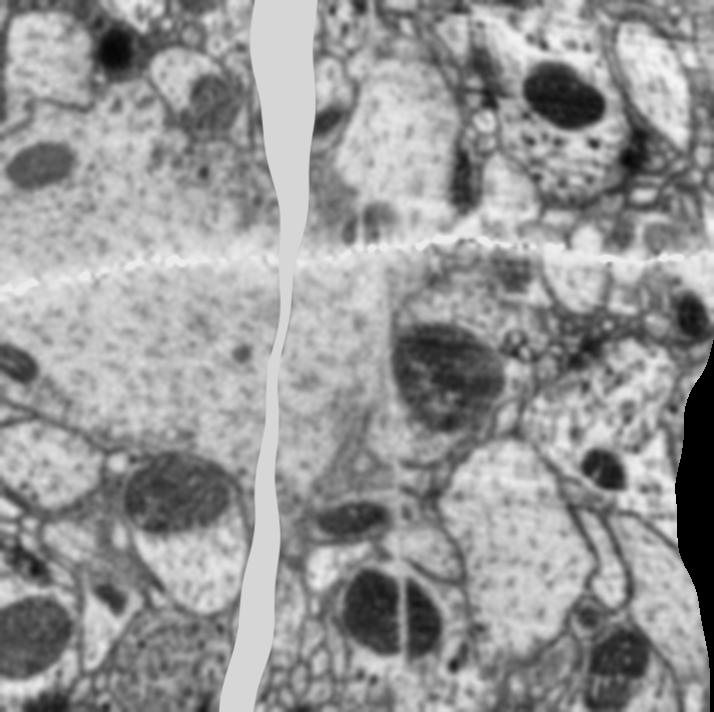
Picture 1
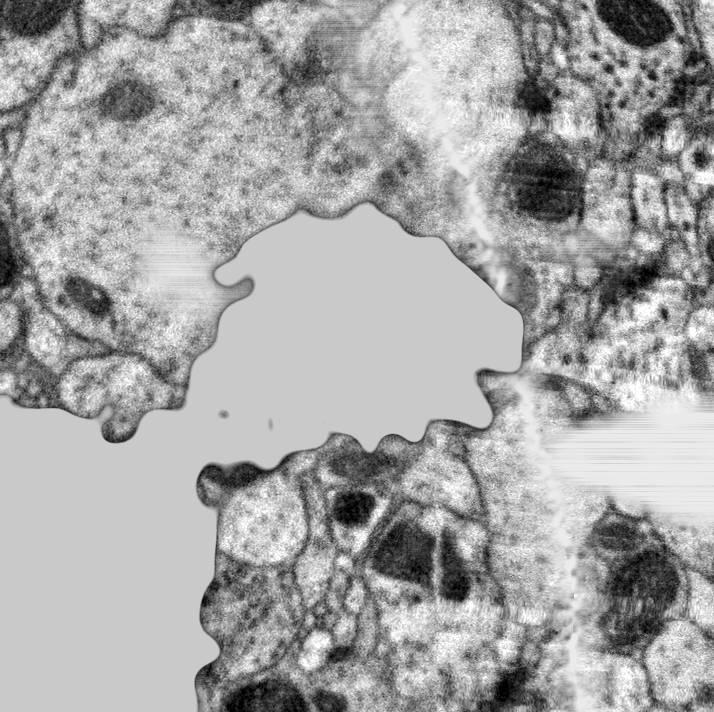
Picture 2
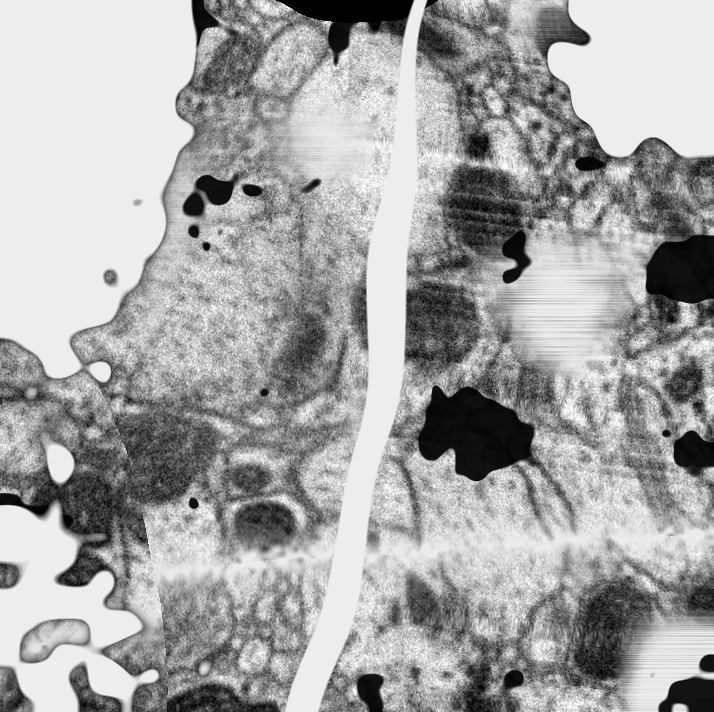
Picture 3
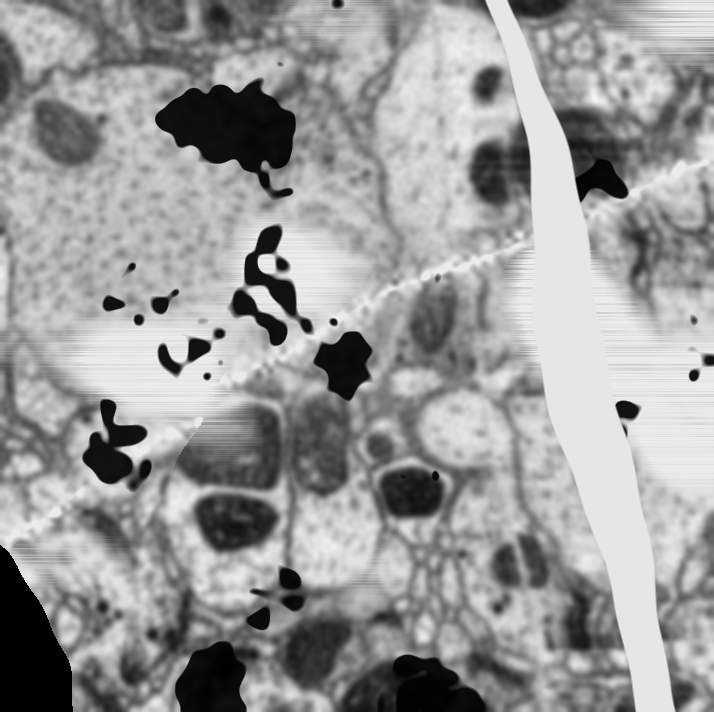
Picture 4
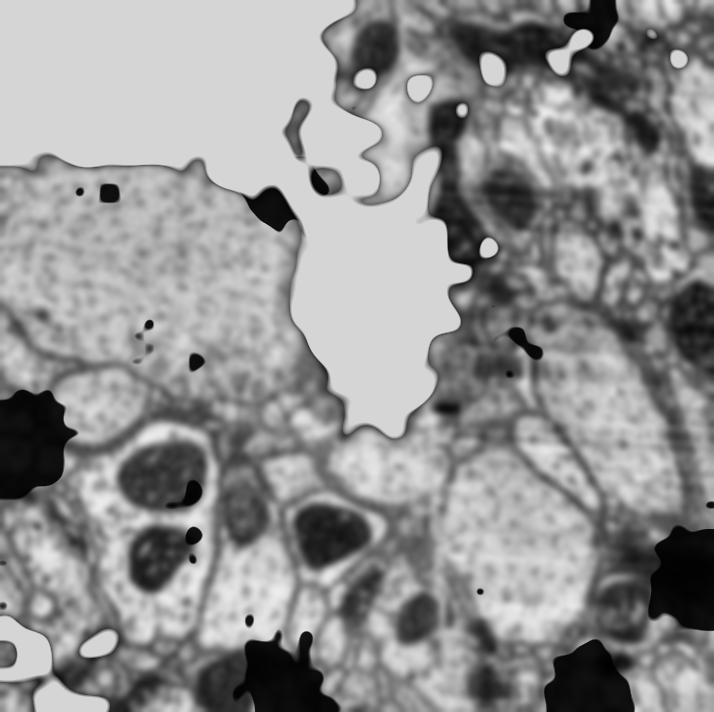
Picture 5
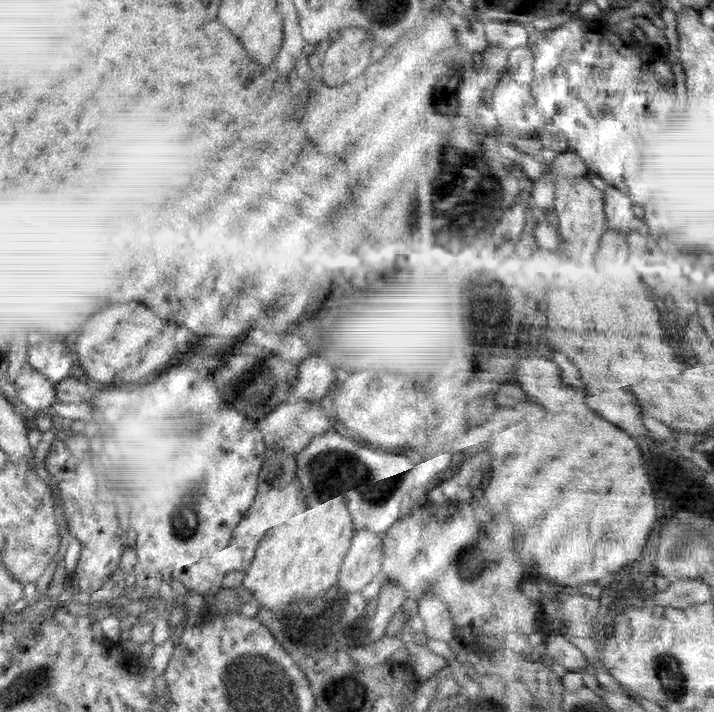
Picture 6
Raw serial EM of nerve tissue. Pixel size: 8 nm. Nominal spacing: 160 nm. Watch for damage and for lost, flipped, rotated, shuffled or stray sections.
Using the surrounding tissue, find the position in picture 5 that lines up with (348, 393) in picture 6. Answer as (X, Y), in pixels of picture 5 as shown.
(319, 449)

